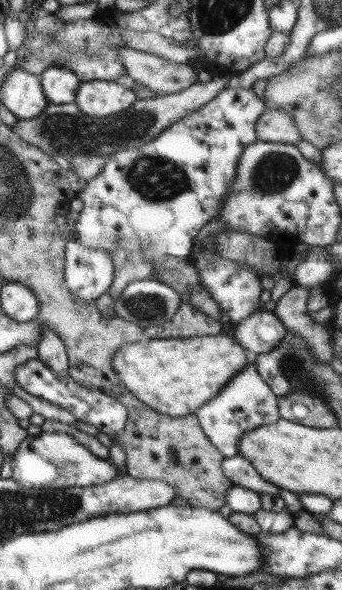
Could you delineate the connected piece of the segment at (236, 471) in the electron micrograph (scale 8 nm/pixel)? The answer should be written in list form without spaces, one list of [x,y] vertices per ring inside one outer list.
[[[241,454],[225,458],[221,469],[235,486],[243,486],[259,493],[279,495],[280,487],[263,479],[253,464]]]

